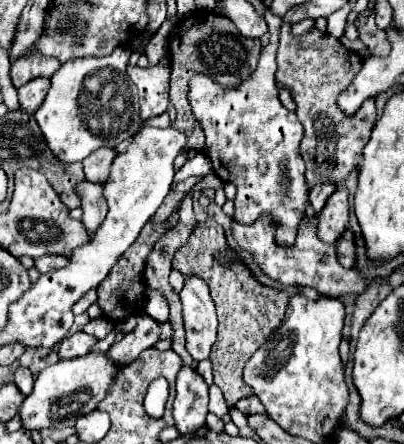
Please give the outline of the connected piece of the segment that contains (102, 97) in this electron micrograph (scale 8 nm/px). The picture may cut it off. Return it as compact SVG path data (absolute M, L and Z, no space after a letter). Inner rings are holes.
M116 48L110 56L104 58L88 58L88 60L68 60L62 64L56 74L52 74L52 86L42 102L42 106L34 112L34 120L38 122L46 146L60 162L82 162L94 150L108 146L114 148L122 140L134 136L140 130L140 114L138 114L138 92L136 86L126 76L126 64L130 58L130 48Z

